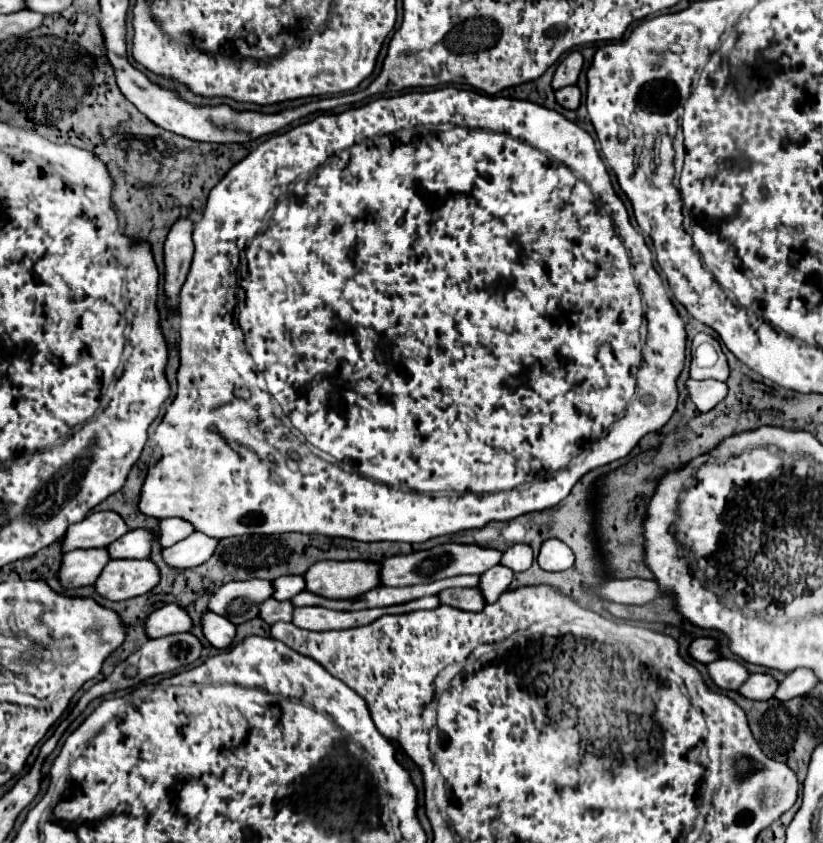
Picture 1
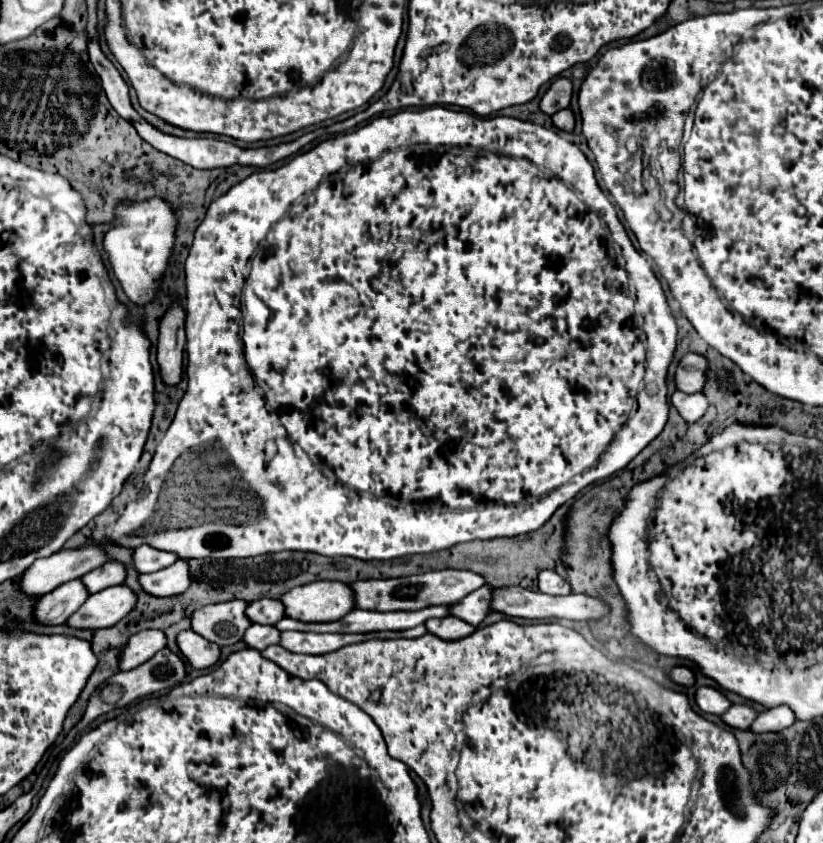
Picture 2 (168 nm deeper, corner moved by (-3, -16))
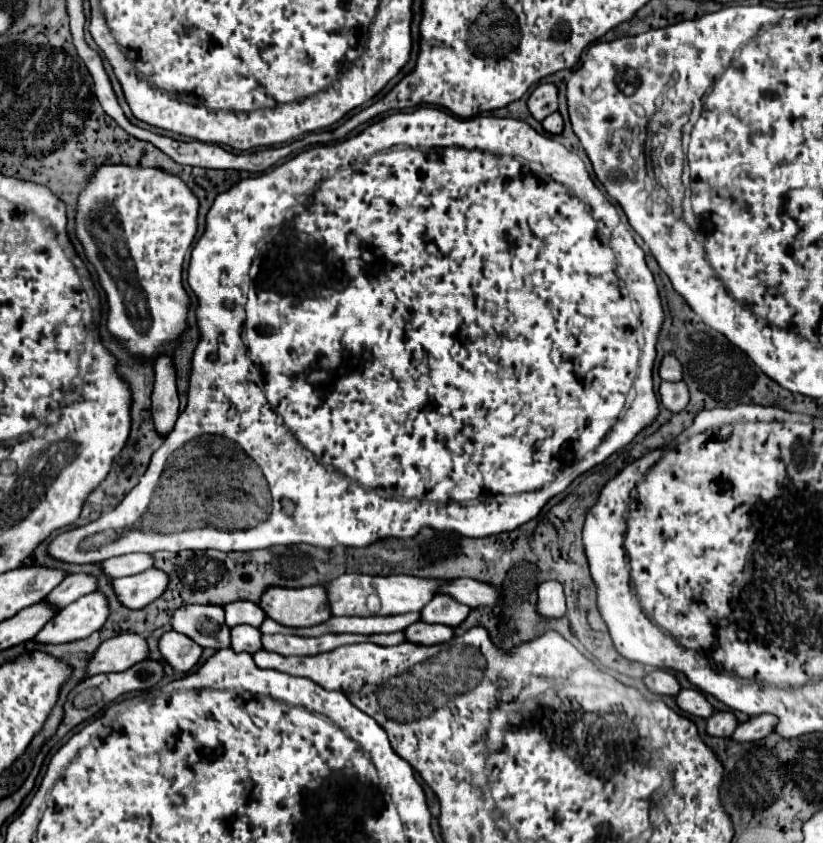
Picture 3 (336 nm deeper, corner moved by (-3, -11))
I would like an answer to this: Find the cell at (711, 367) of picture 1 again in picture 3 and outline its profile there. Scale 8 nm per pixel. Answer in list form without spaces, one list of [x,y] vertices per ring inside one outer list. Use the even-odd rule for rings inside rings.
[[[666,355],[660,365],[662,381],[682,381],[682,363],[674,355]]]

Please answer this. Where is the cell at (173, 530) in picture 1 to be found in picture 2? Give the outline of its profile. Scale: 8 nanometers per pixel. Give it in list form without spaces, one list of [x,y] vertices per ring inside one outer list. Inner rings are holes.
[[[140,546],[132,552],[132,564],[136,568],[138,574],[150,574],[150,572],[158,572],[170,564],[174,564],[178,560],[176,554],[172,552],[162,552],[156,550],[152,546]]]

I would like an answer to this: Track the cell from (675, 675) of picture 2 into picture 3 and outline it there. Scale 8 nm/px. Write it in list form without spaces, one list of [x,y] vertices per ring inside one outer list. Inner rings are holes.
[[[662,669],[648,673],[648,675],[644,677],[644,683],[648,685],[650,691],[660,693],[660,695],[678,695],[678,691],[680,691],[678,679],[676,679],[672,673],[662,671]]]

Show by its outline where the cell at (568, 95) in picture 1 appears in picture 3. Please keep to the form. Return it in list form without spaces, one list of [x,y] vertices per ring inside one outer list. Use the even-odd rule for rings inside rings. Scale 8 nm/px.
[[[556,111],[556,113],[552,113],[552,115],[548,115],[544,121],[542,121],[542,125],[544,125],[544,129],[548,131],[548,133],[562,133],[562,129],[564,129],[564,119],[562,119],[562,115]]]

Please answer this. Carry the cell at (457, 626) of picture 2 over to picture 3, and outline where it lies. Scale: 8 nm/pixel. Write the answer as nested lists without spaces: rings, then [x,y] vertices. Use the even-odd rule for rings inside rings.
[[[416,621],[410,627],[406,627],[406,639],[412,643],[426,643],[426,645],[436,645],[436,643],[444,643],[450,641],[454,637],[454,629],[448,625],[440,625],[440,623],[424,623],[424,621]]]

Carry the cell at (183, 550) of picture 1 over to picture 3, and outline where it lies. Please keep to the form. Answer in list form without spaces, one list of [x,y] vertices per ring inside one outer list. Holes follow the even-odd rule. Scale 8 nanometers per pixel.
[[[150,569],[138,575],[114,579],[114,589],[118,599],[130,609],[142,609],[154,599],[158,599],[170,583],[170,575],[160,569]]]

